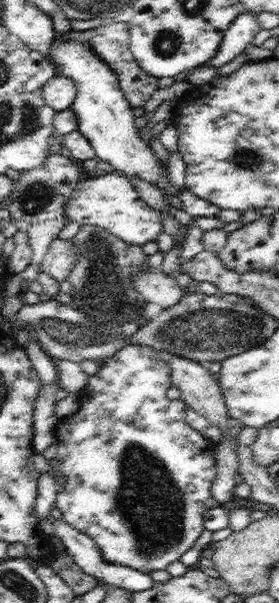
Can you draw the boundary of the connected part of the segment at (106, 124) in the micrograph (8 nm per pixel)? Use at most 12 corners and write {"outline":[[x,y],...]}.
{"outline":[[86,40],[44,52],[76,86],[78,132],[114,172],[176,192],[132,106]]}

